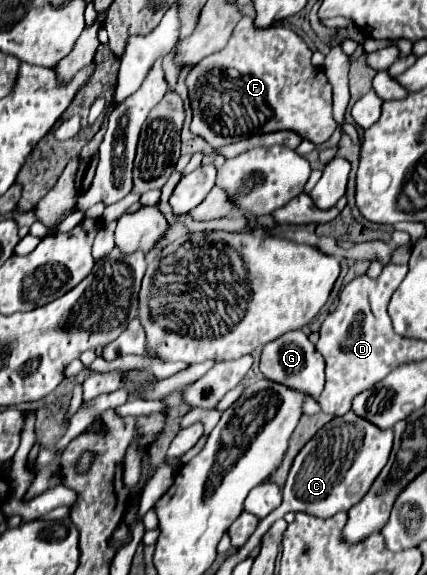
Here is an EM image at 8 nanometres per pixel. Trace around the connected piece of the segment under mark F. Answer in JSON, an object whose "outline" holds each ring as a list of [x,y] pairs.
{"outline":[[[248,16],[237,23],[229,43],[221,51],[205,57],[187,73],[185,85],[193,111],[189,129],[193,135],[205,139],[213,149],[271,131],[293,131],[301,139],[321,145],[335,133],[337,127],[333,119],[331,83],[327,81],[325,71],[311,63],[311,49],[305,41],[287,27],[255,29],[253,19]]]}

